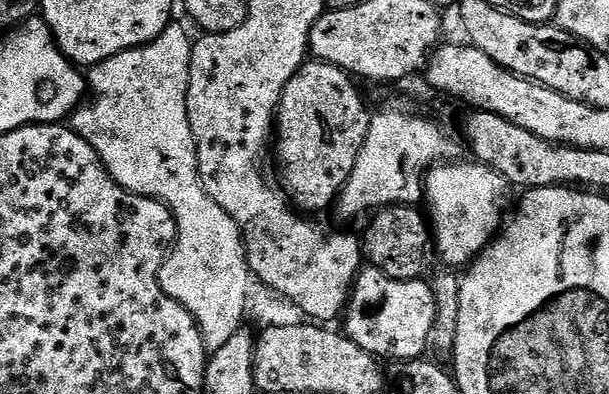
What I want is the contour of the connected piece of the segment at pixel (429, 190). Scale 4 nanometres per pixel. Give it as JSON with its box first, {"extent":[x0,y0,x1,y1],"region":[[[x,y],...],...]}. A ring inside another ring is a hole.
{"extent":[423,164,507,266],"region":[[[434,164],[423,181],[423,201],[429,204],[431,233],[437,253],[449,265],[468,266],[477,260],[486,245],[502,228],[507,182],[495,170],[473,165]],[[433,216],[433,221],[432,217]]]}

